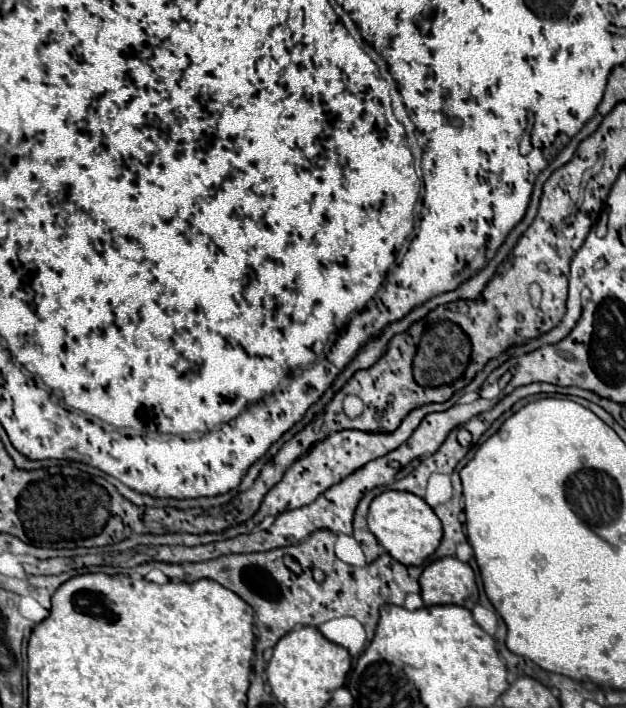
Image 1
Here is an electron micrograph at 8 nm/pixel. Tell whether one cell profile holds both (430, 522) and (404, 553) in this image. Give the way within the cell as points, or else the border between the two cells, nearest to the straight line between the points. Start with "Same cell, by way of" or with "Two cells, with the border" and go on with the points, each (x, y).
Same cell, by way of (435, 534), (401, 550)

